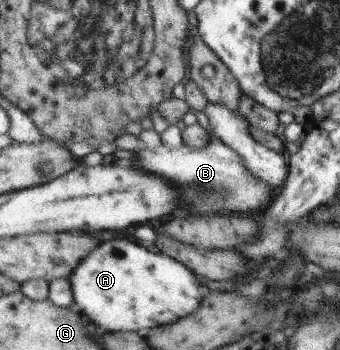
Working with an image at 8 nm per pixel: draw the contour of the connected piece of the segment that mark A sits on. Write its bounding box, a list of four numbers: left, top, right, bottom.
[69,240,205,332]

